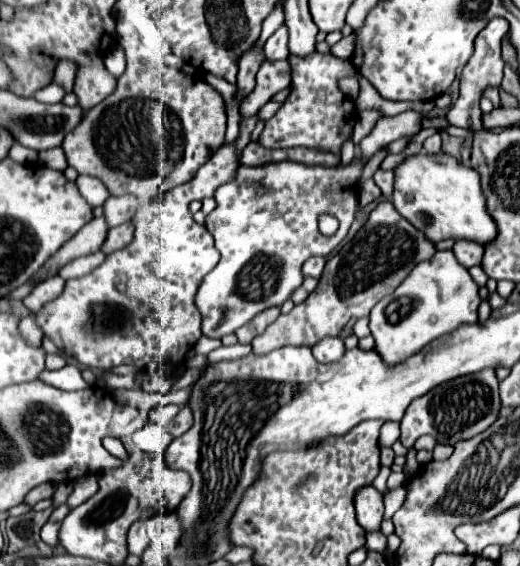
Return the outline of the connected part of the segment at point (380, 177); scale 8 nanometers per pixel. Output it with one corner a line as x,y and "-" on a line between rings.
379,168
373,178
375,178
375,182
379,184
379,188
383,190
383,194
389,196
389,192
393,190
393,174
391,174
391,170
381,170
381,168

